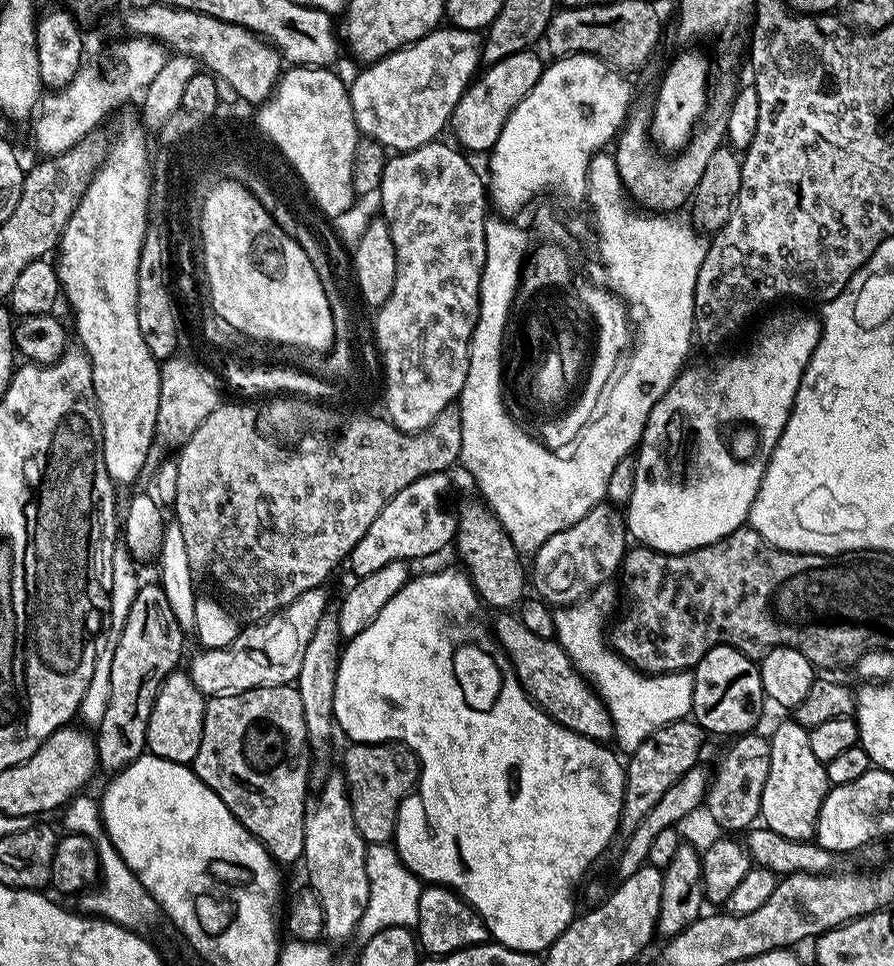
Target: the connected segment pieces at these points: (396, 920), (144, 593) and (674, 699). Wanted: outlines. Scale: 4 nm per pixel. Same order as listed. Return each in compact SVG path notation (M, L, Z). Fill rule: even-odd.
M391 843L369 844L364 849L366 854L366 878L370 882L370 898L366 902L366 910L358 922L354 933L357 941L363 942L374 938L387 928L415 929L418 922L418 898L422 881L419 876L402 862Z
M159 582L141 583L134 602L130 602L130 614L126 614L126 626L122 626L118 646L114 646L114 662L110 662L110 702L106 702L106 714L102 714L102 722L94 732L96 758L99 767L103 771L105 768L108 774L121 772L145 755L150 710L162 682L181 667L184 636L185 629L178 626L163 586Z
M611 583L602 584L595 588L591 596L576 601L575 604L560 606L555 609L556 613L556 635L557 644L566 650L566 654L572 660L572 665L583 674L584 679L596 689L596 693L602 698L606 710L610 710L612 719L612 731L615 743L620 743L619 751L624 754L631 754L654 734L662 726L666 726L675 720L683 720L692 711L692 699L694 698L694 678L691 671L686 672L661 672L649 674L640 672L633 664L627 664L621 656L612 651L609 641L606 639L606 625L609 623L608 615L616 604L616 592L612 589Z

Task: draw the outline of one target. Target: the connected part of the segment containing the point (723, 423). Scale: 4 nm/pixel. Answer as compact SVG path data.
M792 307L796 308L788 308L785 312L776 312L765 322L764 329L757 334L756 341L749 346L748 352L740 352L737 356L730 357L729 360L720 360L717 362L716 368L712 364L700 364L697 368L685 367L679 378L670 386L670 390L666 390L666 394L662 394L662 398L658 398L654 410L650 410L650 418L646 422L638 451L635 453L634 494L630 494L626 505L626 527L631 539L637 545L653 548L659 552L689 552L695 548L710 546L710 542L718 542L722 538L726 538L726 534L745 527L746 521L749 519L751 504L760 489L768 459L772 456L774 446L790 418L796 391L802 382L802 374L814 354L814 346L818 346L820 337L821 317L803 312L800 309L803 307Z

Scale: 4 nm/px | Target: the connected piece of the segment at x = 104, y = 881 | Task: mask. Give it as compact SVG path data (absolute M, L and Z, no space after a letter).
M81 794L72 797L62 809L64 824L68 827L65 829L69 833L85 836L91 844L94 844L100 863L98 886L85 891L77 899L81 900L74 904L75 911L82 916L110 920L113 924L121 924L123 928L143 929L142 926L147 920L152 920L158 916L156 900L144 889L142 882L138 882L138 878L130 870L130 866L126 866L122 854L118 854L118 850L114 850L114 842L110 842L108 831L104 829L99 799L95 795L93 797L88 795Z

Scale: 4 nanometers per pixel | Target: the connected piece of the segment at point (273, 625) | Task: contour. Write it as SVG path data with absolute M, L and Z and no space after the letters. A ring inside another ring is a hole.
M323 587L314 590L306 590L290 606L283 608L281 612L261 619L259 622L252 622L252 625L241 627L239 634L230 642L228 648L205 648L197 651L197 656L189 664L186 664L188 677L198 686L198 690L203 692L205 697L222 696L229 692L245 692L255 688L273 688L279 684L292 684L298 678L302 670L302 654L306 654L306 645L310 643L310 637L314 635L314 630L318 622L324 617L324 613L329 611L328 596L324 593Z

